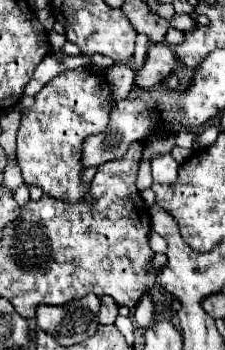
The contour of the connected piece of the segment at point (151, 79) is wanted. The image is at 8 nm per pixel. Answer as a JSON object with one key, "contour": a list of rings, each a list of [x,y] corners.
{"contour":[[[149,45],[149,53],[145,59],[143,69],[135,77],[135,85],[149,89],[153,85],[163,83],[179,65],[177,55],[171,51],[169,45]]]}

